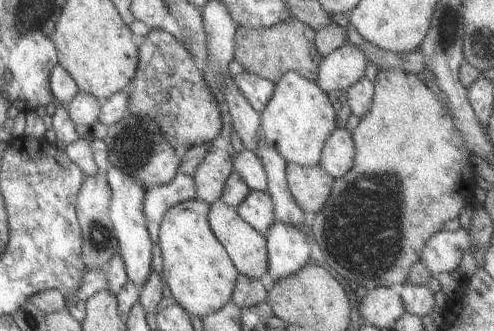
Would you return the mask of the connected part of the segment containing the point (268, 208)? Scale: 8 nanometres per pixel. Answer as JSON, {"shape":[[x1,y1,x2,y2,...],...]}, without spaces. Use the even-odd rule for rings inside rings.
{"shape":[[252,190,235,207,235,210,242,221,261,234,264,234,275,221,273,205,266,192]]}

